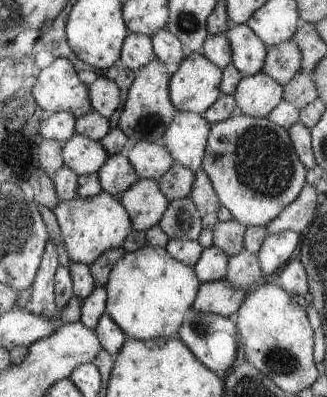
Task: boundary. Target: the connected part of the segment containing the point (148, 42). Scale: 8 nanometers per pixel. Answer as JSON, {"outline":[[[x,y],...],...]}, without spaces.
{"outline":[[[129,33],[121,46],[118,66],[136,72],[151,60],[154,60],[155,52],[151,37],[142,33]]]}

